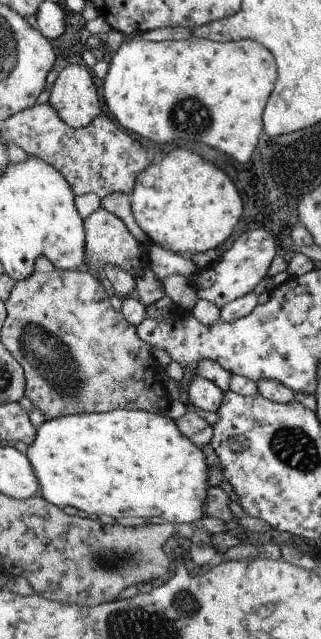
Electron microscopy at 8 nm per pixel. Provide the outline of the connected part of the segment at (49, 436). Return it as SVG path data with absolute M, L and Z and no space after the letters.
M119 408L110 412L71 414L50 420L45 420L36 430L36 439L27 447L25 455L32 462L33 469L36 472L37 481L40 482L39 495L45 498L45 501L63 508L75 507L79 511L85 511L87 515L109 515L109 517L133 517L147 518L162 517L167 523L172 524L192 524L204 515L204 497L207 488L211 486L208 483L208 467L205 454L202 448L198 448L191 440L188 440L179 430L177 424L165 414L154 414L144 412L143 410L128 410Z

